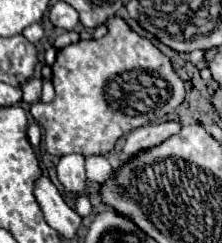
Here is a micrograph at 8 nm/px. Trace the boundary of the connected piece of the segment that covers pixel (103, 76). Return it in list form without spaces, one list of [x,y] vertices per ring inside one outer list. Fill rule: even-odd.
[[[112,17],[108,21],[108,33],[102,39],[78,41],[66,45],[58,51],[56,63],[52,65],[52,85],[56,89],[54,103],[34,103],[30,113],[36,123],[44,129],[44,143],[50,155],[68,155],[80,153],[88,155],[106,155],[114,149],[116,141],[130,131],[162,121],[170,111],[174,111],[184,101],[184,83],[176,75],[170,59],[150,41],[140,37],[122,17]]]

